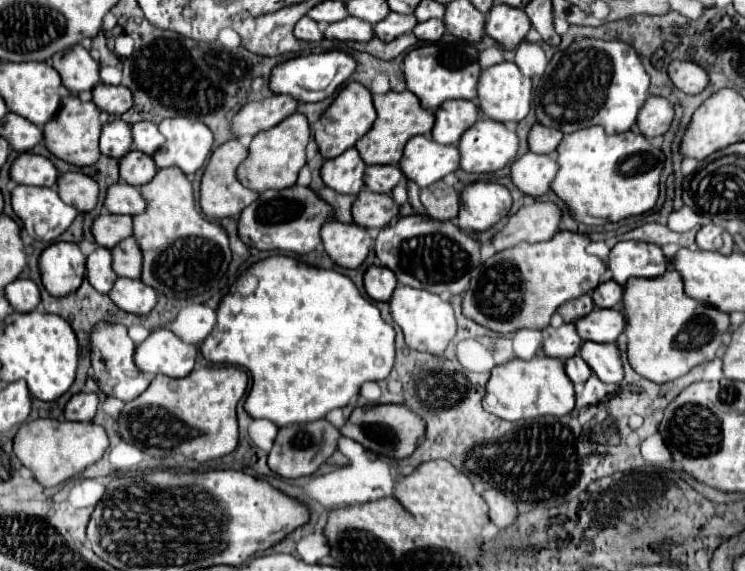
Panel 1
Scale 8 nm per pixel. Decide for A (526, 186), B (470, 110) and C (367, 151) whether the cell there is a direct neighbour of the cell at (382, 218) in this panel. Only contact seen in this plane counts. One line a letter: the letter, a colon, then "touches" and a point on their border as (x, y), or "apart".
A: apart
B: apart
C: apart

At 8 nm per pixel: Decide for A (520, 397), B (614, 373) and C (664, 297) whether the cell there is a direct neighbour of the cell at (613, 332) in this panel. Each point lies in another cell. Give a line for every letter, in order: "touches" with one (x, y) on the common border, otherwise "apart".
A: apart
B: touches (599, 342)
C: touches (627, 320)

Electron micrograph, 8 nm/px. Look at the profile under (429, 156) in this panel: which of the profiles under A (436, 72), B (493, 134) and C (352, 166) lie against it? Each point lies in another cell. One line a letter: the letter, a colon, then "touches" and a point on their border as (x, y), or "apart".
A: apart
B: touches (459, 156)
C: apart

